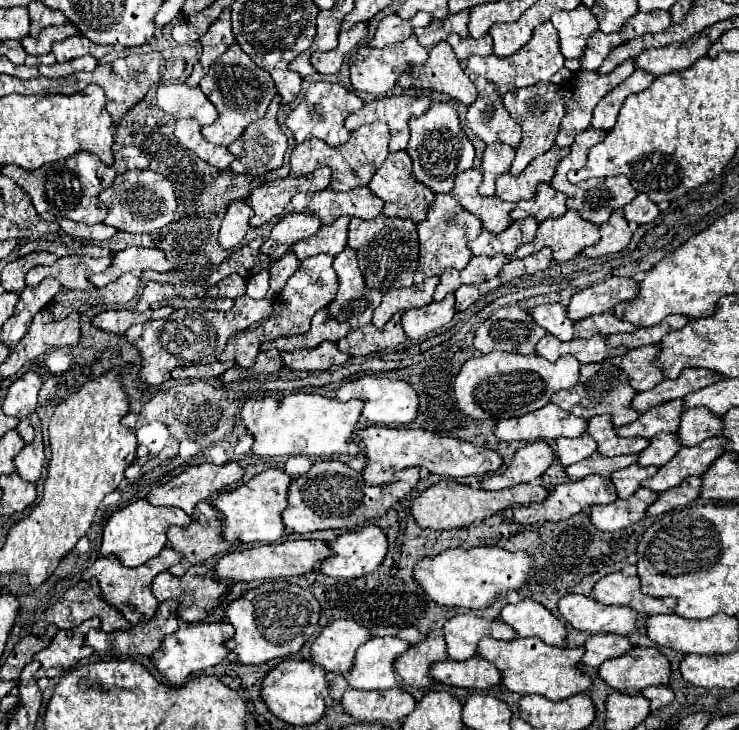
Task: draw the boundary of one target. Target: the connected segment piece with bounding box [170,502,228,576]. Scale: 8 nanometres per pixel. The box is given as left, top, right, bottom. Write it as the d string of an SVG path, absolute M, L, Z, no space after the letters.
M200 502L192 520L188 528L174 526L174 530L170 530L170 546L184 556L178 566L170 568L176 576L228 550L228 542L222 538L222 514L210 502Z

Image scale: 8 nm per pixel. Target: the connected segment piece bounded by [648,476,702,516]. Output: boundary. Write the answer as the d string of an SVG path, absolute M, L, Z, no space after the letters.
M694 476L694 478L688 478L686 482L682 482L682 486L674 488L670 492L662 492L658 502L654 502L654 506L650 506L648 516L660 516L664 512L690 506L694 500L700 498L700 488L702 488L702 478Z

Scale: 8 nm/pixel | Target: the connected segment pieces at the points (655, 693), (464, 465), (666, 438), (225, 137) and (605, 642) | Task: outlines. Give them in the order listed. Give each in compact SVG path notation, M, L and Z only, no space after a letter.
M650 686L642 692L648 700L650 700L650 706L652 706L652 712L664 708L664 706L670 706L674 702L674 692L670 688L662 688L662 686Z
M368 426L358 430L358 438L366 446L366 468L364 480L366 484L382 486L390 484L394 472L418 466L428 470L430 474L446 476L446 478L464 478L464 476L486 476L498 472L502 466L500 454L488 450L484 446L476 446L464 440L454 440L448 436L440 436L426 430L410 430L410 428L386 428L386 426Z
M658 434L650 440L650 446L638 454L640 466L664 466L682 448L678 434Z
M236 42L228 48L228 52L222 58L218 58L210 66L210 72L200 80L200 88L220 114L214 124L202 128L202 136L216 146L228 146L230 142L238 140L246 126L264 116L270 100L276 96L270 74L262 70L254 60L250 60Z
M594 634L584 642L586 654L582 662L590 668L598 668L602 662L610 658L618 658L622 654L628 654L634 644L628 640L628 636L616 636L616 634Z

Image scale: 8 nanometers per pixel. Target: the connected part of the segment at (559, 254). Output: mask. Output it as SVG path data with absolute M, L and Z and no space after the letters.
M570 210L560 218L550 218L548 222L540 222L538 234L534 242L520 246L516 250L516 258L526 258L540 248L548 246L552 248L552 258L558 264L564 264L572 260L576 254L580 254L584 248L596 244L600 240L598 226L582 220L578 214L572 214Z

